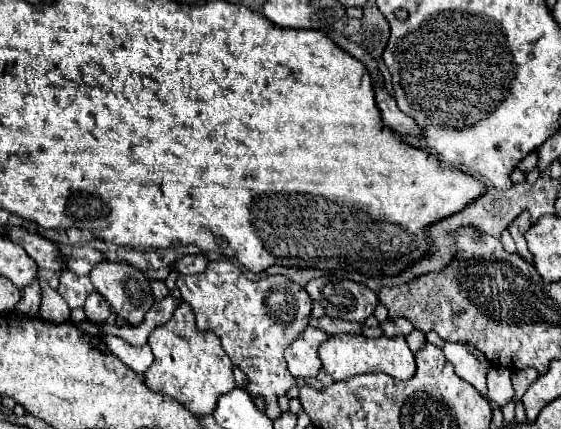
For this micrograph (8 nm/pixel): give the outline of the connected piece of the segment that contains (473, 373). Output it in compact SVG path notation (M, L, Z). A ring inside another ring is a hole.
M426 333L426 337L428 337L428 343L442 349L446 359L454 365L456 373L464 381L468 381L478 393L482 393L482 397L486 397L486 393L488 393L486 373L490 369L490 363L486 361L486 357L476 347L462 345L462 343L448 343L434 333Z

